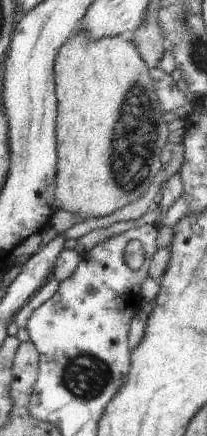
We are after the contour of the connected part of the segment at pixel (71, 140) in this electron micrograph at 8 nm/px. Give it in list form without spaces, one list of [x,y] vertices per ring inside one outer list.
[[[78,29],[69,40],[63,44],[57,53],[54,62],[54,79],[56,90],[56,151],[58,161],[56,164],[56,189],[54,195],[56,196],[55,206],[57,210],[67,211],[76,215],[82,222],[86,218],[105,218],[109,214],[113,214],[115,210],[123,208],[139,200],[149,186],[153,182],[153,178],[162,165],[160,161],[161,150],[168,144],[169,138],[169,124],[164,119],[164,112],[162,111],[159,99],[155,94],[155,89],[152,87],[152,78],[149,74],[149,68],[145,61],[141,58],[140,52],[135,48],[135,45],[128,39],[128,35],[121,35],[119,37],[107,37],[96,41],[92,41],[84,33],[83,30]]]

